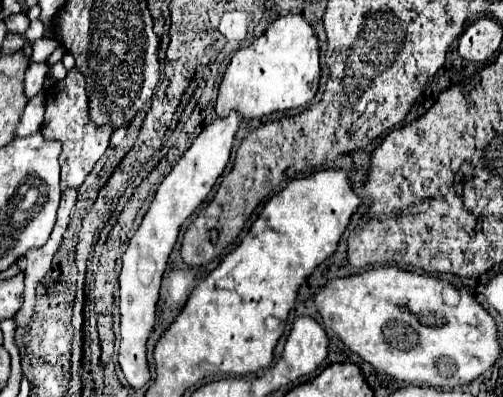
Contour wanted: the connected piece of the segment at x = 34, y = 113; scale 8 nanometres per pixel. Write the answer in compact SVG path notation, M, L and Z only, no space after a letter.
M44 89L32 97L24 109L24 115L20 119L20 125L18 125L18 133L16 137L22 137L22 135L30 135L30 133L36 133L40 127L42 127L42 121L44 121L44 111L46 111L46 103L44 103Z

